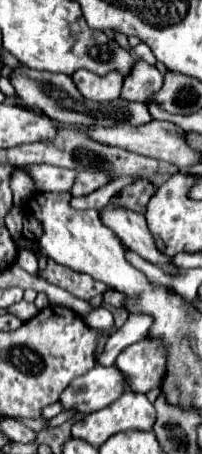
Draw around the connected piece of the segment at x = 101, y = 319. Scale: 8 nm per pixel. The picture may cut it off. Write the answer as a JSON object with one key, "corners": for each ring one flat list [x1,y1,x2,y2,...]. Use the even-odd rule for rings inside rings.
{"corners":[[104,306,94,308,94,310,88,312,88,314,82,314,82,318,84,318,84,322,86,322,90,328,96,328,96,330,108,330,108,332,114,330,112,312,106,310]]}

